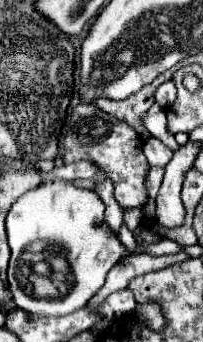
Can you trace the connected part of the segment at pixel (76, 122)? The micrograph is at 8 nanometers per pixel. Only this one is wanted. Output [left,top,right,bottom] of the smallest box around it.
[62,104,148,208]

